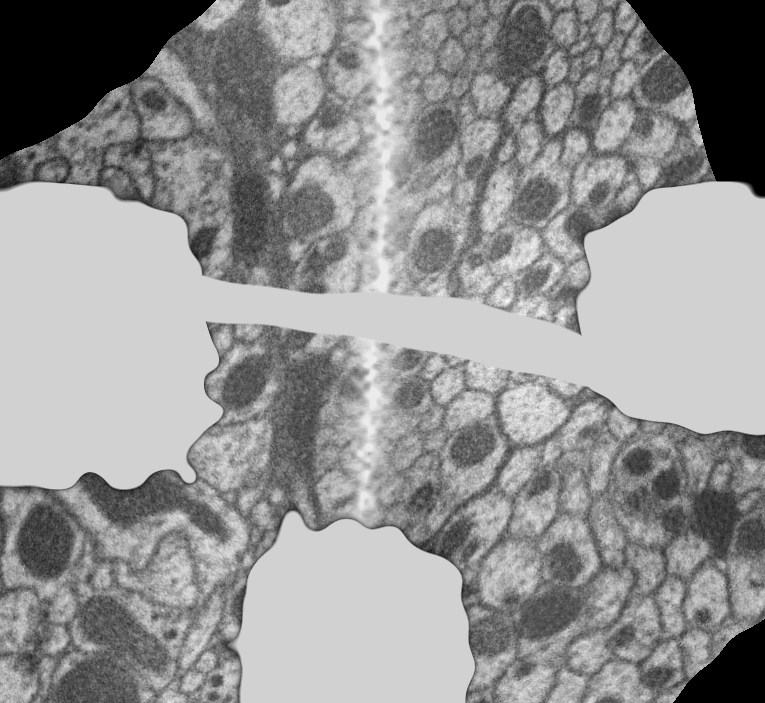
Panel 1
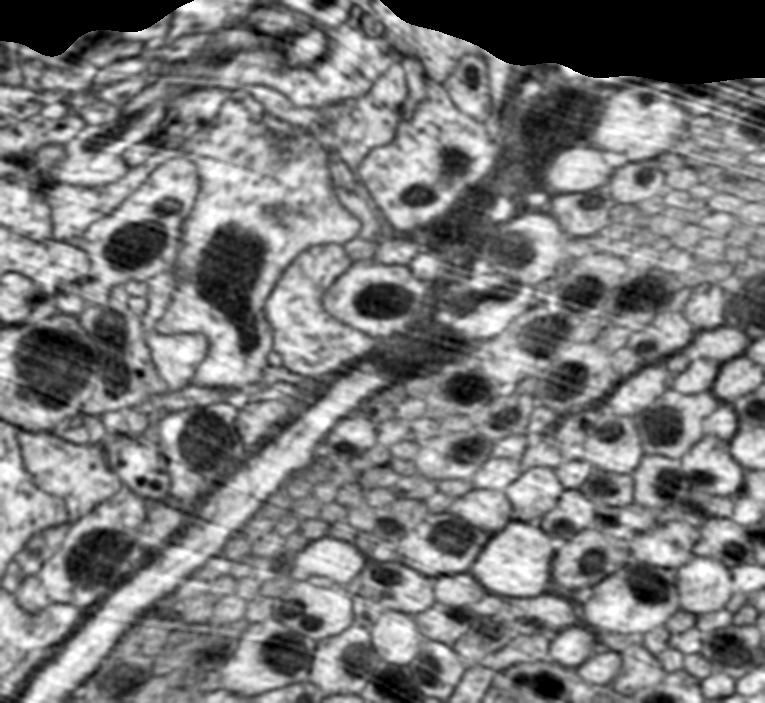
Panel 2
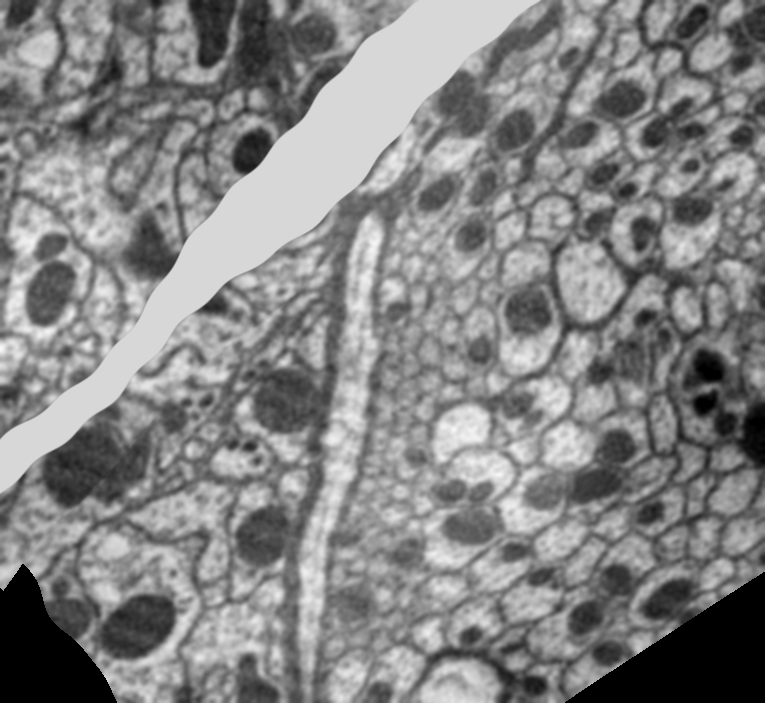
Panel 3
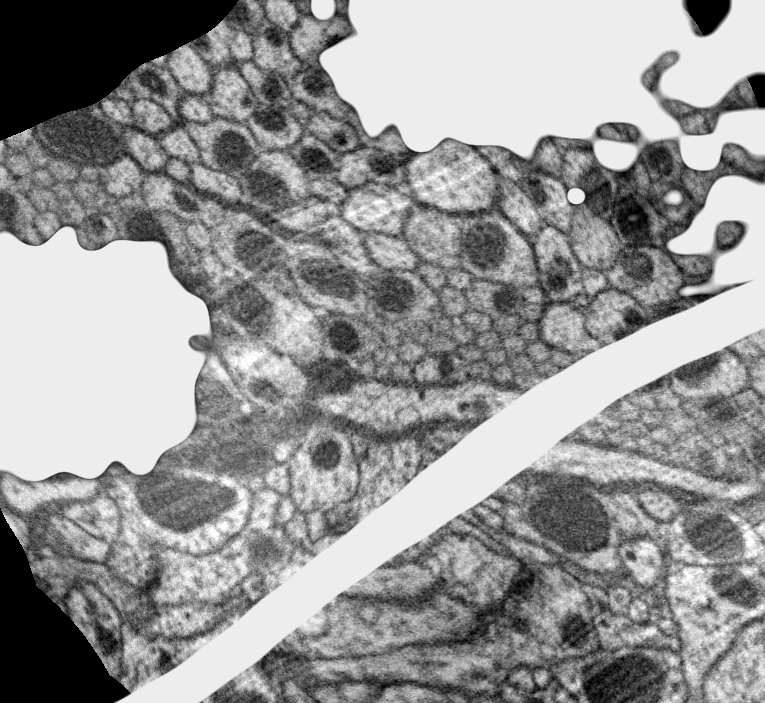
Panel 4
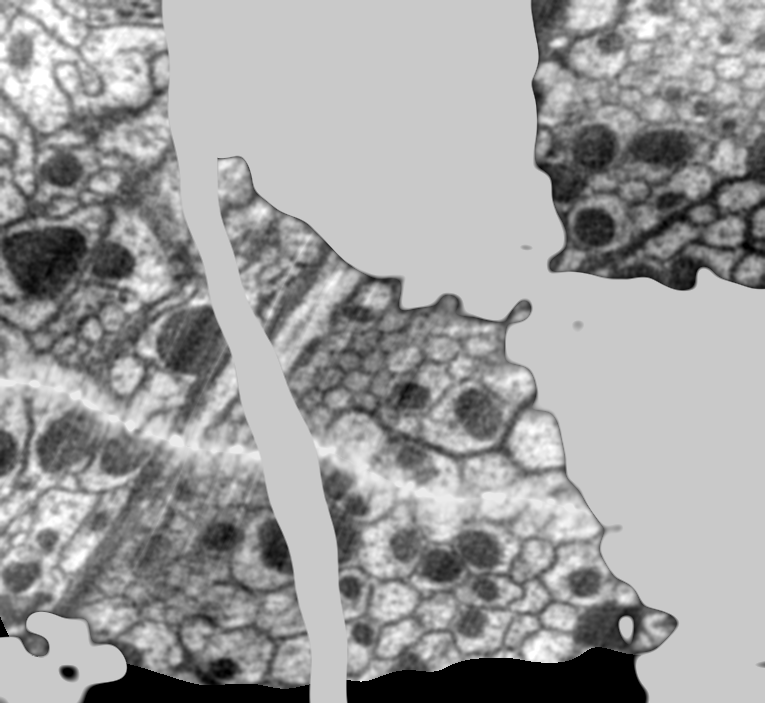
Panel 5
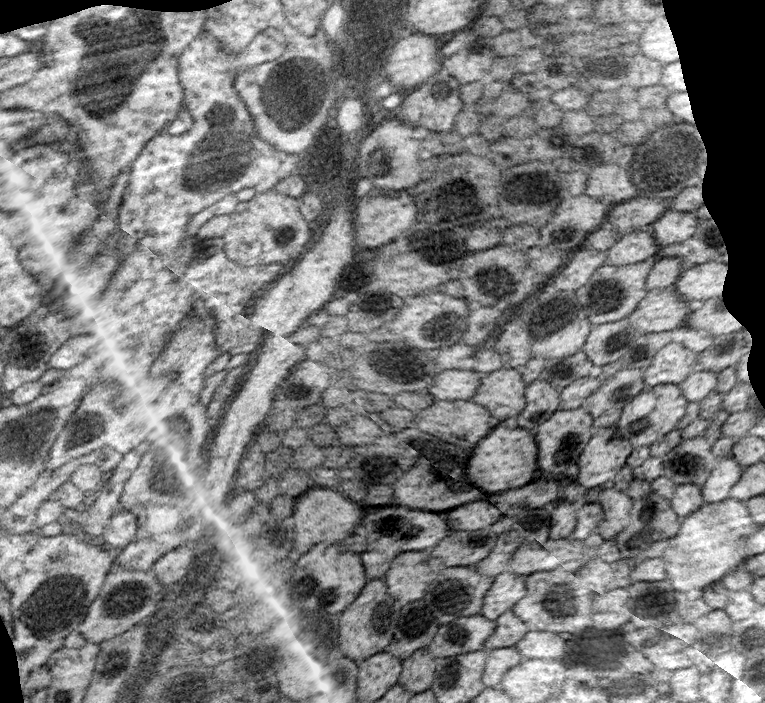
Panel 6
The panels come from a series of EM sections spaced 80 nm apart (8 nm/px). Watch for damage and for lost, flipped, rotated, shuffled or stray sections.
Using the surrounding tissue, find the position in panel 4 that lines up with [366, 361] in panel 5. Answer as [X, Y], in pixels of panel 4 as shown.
[489, 343]

